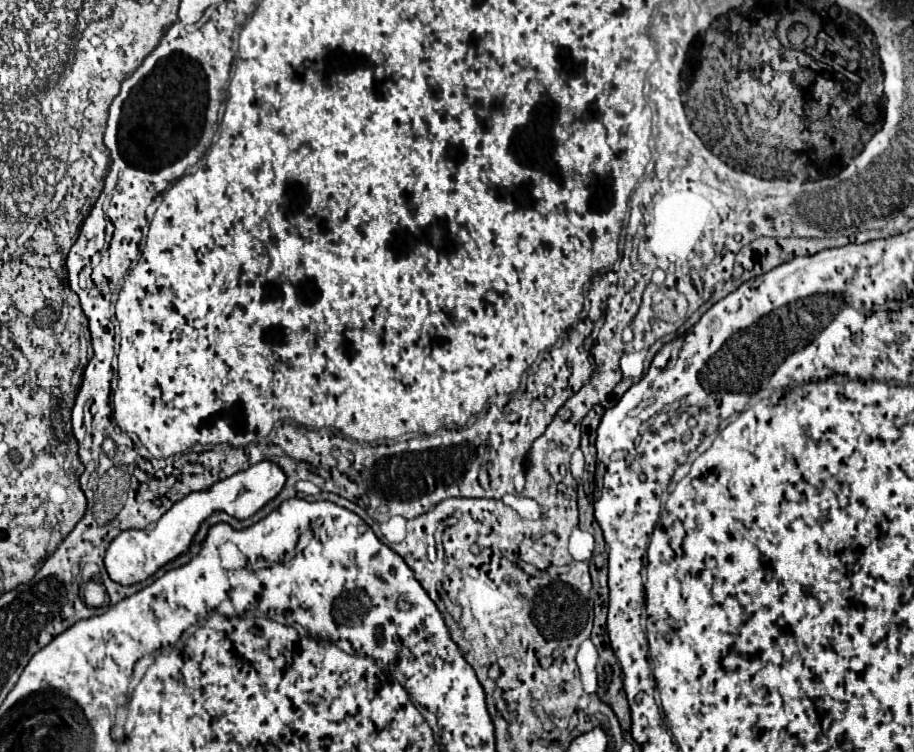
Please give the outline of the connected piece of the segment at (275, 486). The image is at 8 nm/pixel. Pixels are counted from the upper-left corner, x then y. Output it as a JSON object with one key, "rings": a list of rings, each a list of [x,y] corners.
{"rings":[[[262,460],[254,466],[250,466],[248,470],[242,470],[242,472],[236,472],[234,476],[218,480],[208,490],[190,492],[186,498],[178,500],[158,520],[156,528],[152,528],[152,530],[124,530],[122,534],[118,534],[112,540],[112,544],[106,552],[106,558],[104,558],[108,576],[122,586],[130,586],[130,584],[136,584],[136,582],[150,578],[152,574],[158,572],[158,568],[162,568],[164,564],[168,564],[176,556],[186,554],[190,550],[190,544],[192,544],[196,532],[200,530],[200,524],[206,518],[210,518],[214,512],[226,512],[238,520],[246,520],[252,514],[256,514],[268,500],[272,500],[282,490],[284,482],[286,482],[286,476],[278,468],[278,464]]]}

